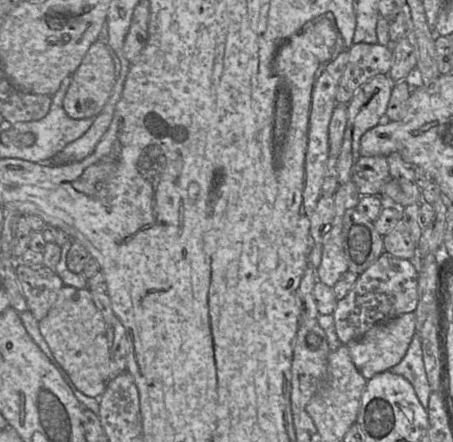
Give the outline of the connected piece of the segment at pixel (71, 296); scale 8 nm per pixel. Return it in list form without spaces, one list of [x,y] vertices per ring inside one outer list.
[[[63,285],[46,317],[39,321],[39,331],[76,389],[99,400],[110,381],[111,353],[106,335],[107,325],[93,302],[90,288]]]

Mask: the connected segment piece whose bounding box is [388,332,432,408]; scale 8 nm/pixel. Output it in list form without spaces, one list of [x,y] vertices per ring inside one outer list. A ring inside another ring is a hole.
[[[415,332],[404,358],[388,371],[403,376],[413,386],[422,405],[427,408],[431,386],[427,379],[420,336]]]

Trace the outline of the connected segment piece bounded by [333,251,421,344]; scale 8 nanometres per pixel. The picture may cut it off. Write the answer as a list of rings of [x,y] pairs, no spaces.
[[[384,251],[369,268],[358,276],[350,292],[338,301],[333,312],[334,323],[342,344],[359,340],[371,328],[389,322],[418,306],[420,260],[401,259]]]

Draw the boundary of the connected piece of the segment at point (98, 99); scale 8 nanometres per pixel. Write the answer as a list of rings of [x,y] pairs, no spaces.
[[[100,40],[93,43],[71,76],[71,84],[63,99],[66,113],[73,119],[98,116],[106,105],[116,82],[115,63],[108,45]]]

